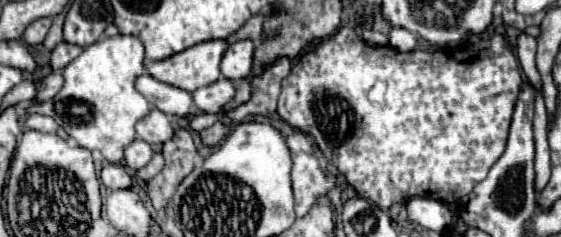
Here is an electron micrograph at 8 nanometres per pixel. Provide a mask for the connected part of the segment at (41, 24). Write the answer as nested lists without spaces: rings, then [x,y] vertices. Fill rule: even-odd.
[[[41,18],[41,20],[33,22],[33,24],[25,30],[23,42],[25,42],[27,46],[37,46],[37,44],[41,44],[41,42],[45,40],[49,28],[51,28],[51,18]]]

